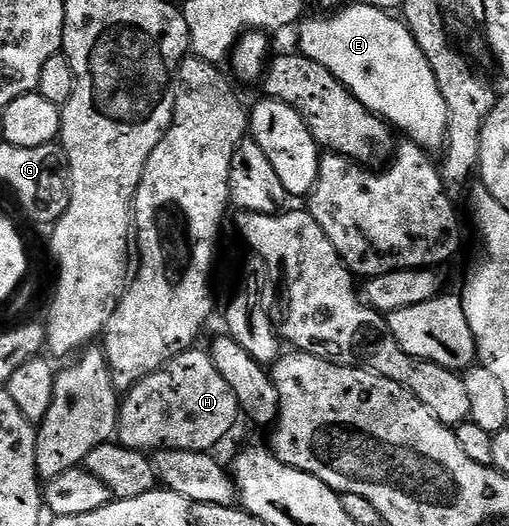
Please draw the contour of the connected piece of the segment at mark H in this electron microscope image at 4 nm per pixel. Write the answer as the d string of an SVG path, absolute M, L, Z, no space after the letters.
M201 347L188 349L170 361L159 371L147 375L133 389L124 394L119 405L116 436L120 444L128 449L160 451L163 449L190 449L196 453L216 450L216 445L233 429L239 418L239 406L235 391L223 379L219 367L215 367L212 356Z

